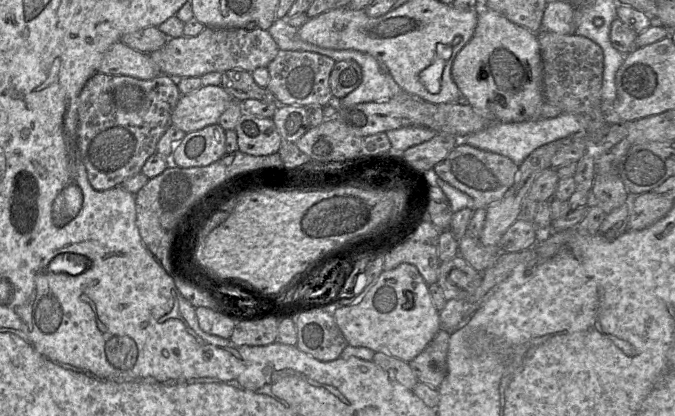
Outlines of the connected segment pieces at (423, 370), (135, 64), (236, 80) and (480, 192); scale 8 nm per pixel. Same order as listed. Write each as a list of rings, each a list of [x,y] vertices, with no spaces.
[[[441,328],[426,348],[408,362],[418,382],[437,389],[447,376],[447,354],[451,334],[456,330]]]
[[[119,41],[104,54],[98,72],[109,75],[125,75],[150,80],[160,75],[160,69],[149,53],[134,50]]]
[[[232,69],[222,73],[220,85],[232,98],[244,101],[256,99],[271,104],[278,104],[278,99],[266,88],[256,84],[252,74],[243,69]]]
[[[459,143],[433,170],[445,182],[469,195],[474,201],[473,210],[486,208],[489,204],[500,200],[513,185],[519,165],[510,158]]]

